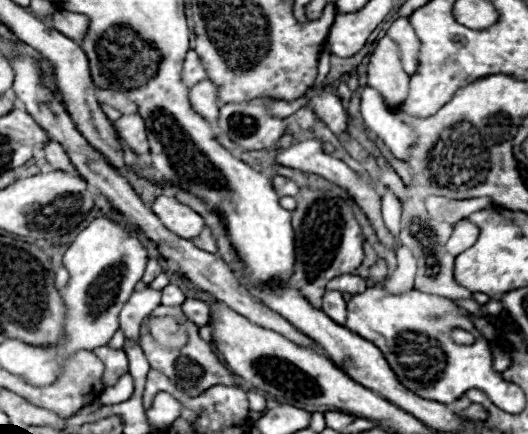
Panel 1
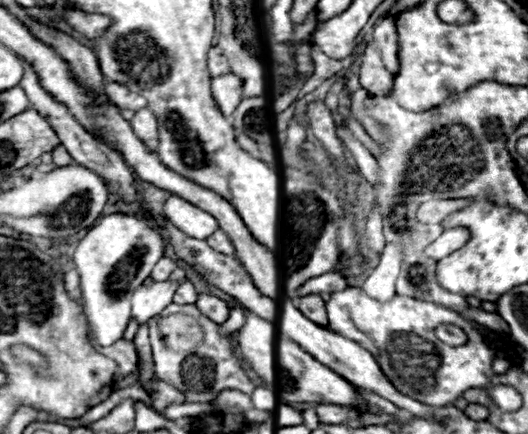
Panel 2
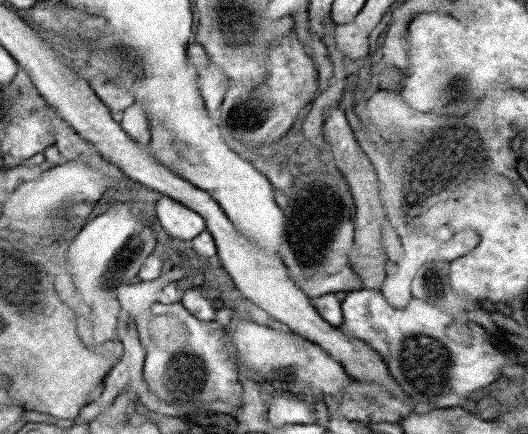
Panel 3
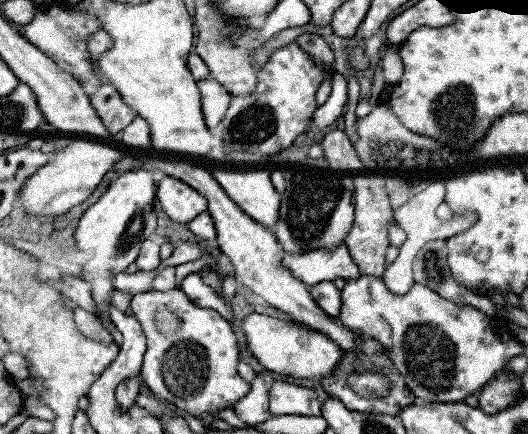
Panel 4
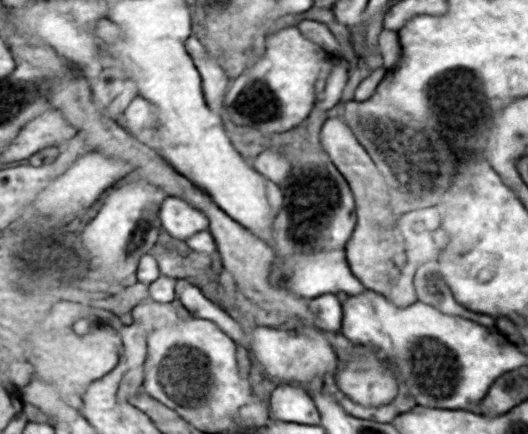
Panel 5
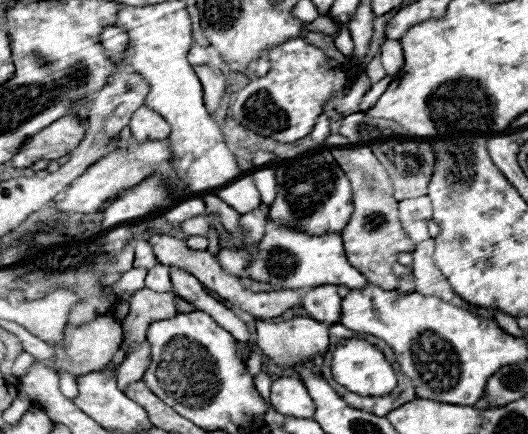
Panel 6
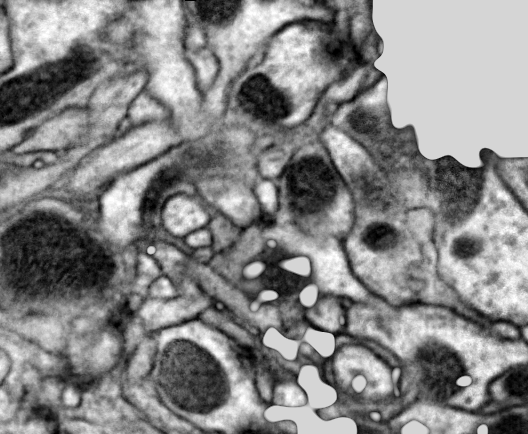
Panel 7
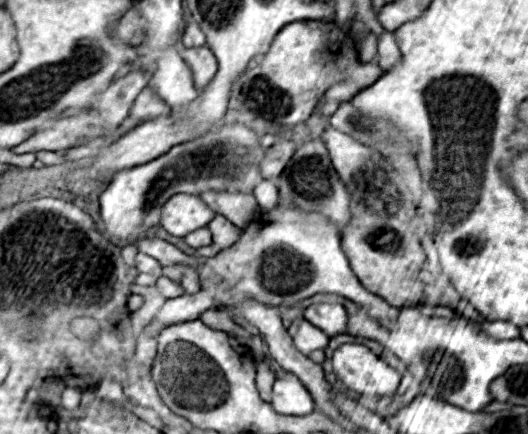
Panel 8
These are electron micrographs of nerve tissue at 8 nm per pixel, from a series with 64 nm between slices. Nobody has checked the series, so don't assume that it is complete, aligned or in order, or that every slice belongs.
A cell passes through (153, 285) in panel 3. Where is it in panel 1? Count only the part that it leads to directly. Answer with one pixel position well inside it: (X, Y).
(139, 308)

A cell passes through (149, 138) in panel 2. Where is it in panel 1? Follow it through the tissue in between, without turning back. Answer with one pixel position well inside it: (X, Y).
(133, 132)

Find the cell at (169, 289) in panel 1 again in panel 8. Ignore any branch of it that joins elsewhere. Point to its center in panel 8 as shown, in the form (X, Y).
(168, 288)

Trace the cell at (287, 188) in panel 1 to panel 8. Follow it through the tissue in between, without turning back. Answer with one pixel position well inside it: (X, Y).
(276, 157)

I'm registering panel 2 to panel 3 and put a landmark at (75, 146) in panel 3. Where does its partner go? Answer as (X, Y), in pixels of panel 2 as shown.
(83, 146)

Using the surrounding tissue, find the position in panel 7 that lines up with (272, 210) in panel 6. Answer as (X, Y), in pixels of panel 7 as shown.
(275, 222)

